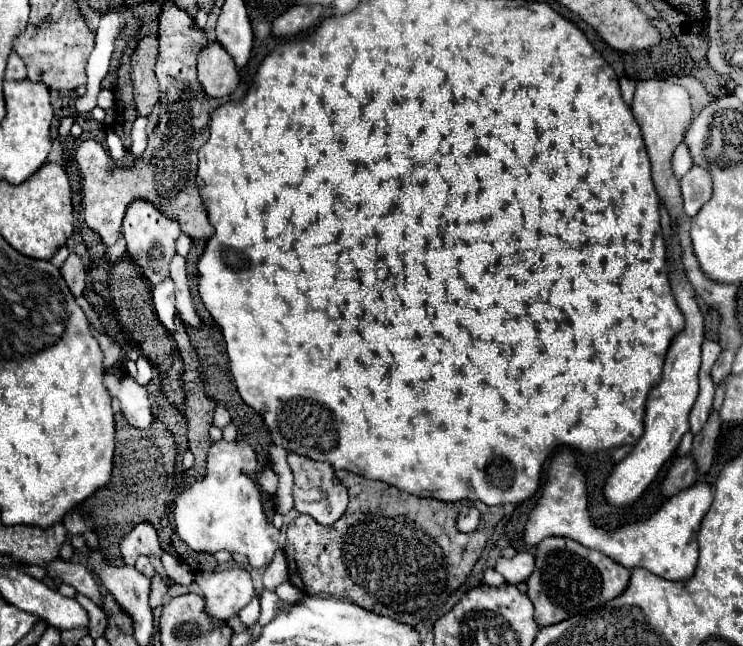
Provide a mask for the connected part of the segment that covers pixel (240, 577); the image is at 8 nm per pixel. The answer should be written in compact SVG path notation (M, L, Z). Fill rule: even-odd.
M234 567L220 573L198 573L196 583L204 593L204 611L216 621L228 621L254 597L252 577L246 569Z

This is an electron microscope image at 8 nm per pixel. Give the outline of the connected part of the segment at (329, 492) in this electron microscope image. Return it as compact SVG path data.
M288 451L288 465L294 473L294 509L314 517L322 525L332 525L348 507L346 487L336 479L332 465L302 457L294 451Z

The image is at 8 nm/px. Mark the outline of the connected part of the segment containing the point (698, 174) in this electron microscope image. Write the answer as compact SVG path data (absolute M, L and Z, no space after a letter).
M694 165L682 179L682 197L684 197L684 209L690 219L694 219L700 211L700 207L710 199L712 195L712 177L704 167Z

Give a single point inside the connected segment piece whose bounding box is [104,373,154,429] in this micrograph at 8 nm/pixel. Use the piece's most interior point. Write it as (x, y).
(136, 407)

